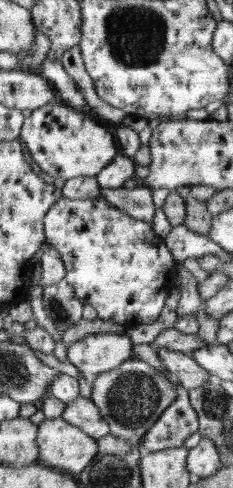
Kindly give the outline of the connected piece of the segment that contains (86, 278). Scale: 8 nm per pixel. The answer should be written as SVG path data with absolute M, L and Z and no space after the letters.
M62 196L44 216L44 231L47 245L61 254L65 279L73 287L75 296L93 307L101 320L113 320L130 328L138 324L153 324L159 318L171 290L178 288L178 264L164 238L153 231L151 223L121 212L101 196L92 199Z

